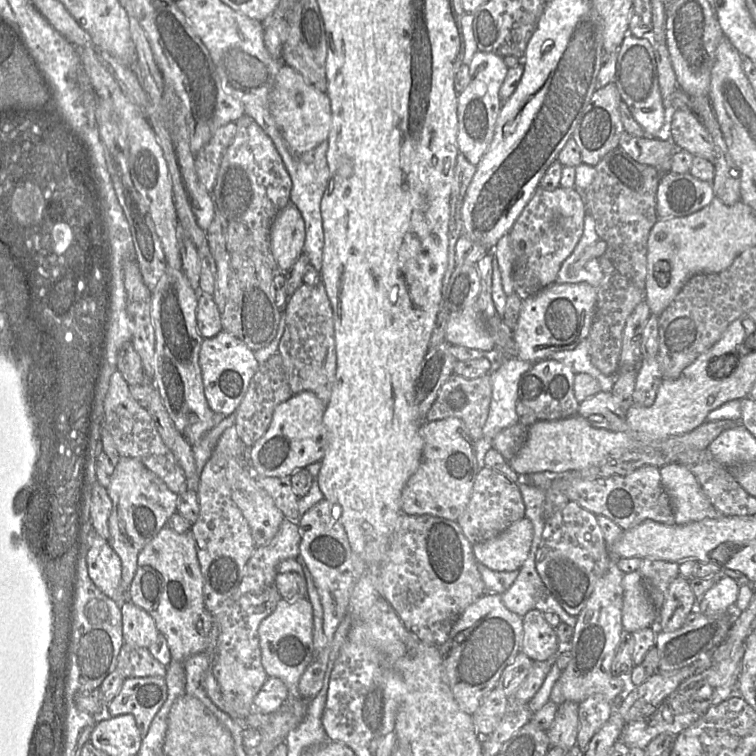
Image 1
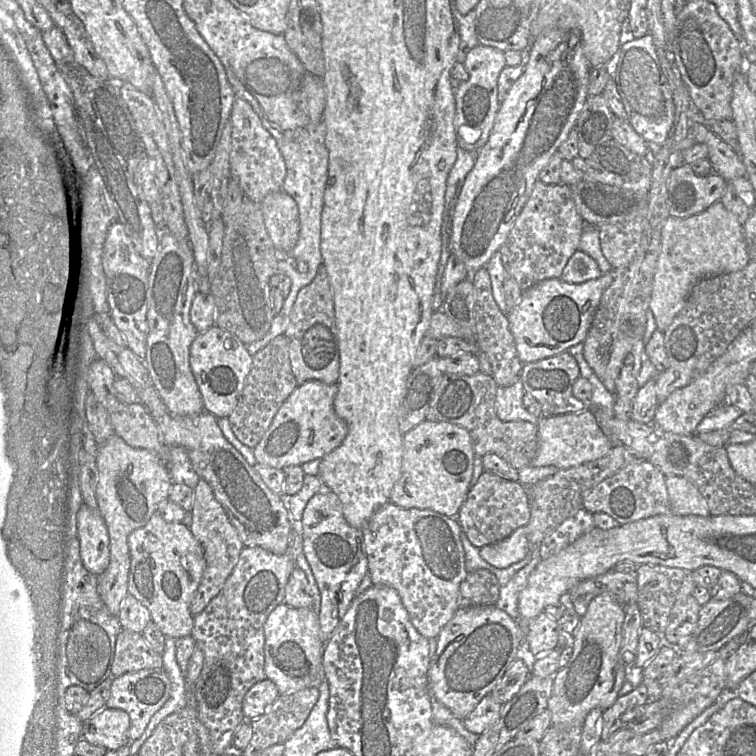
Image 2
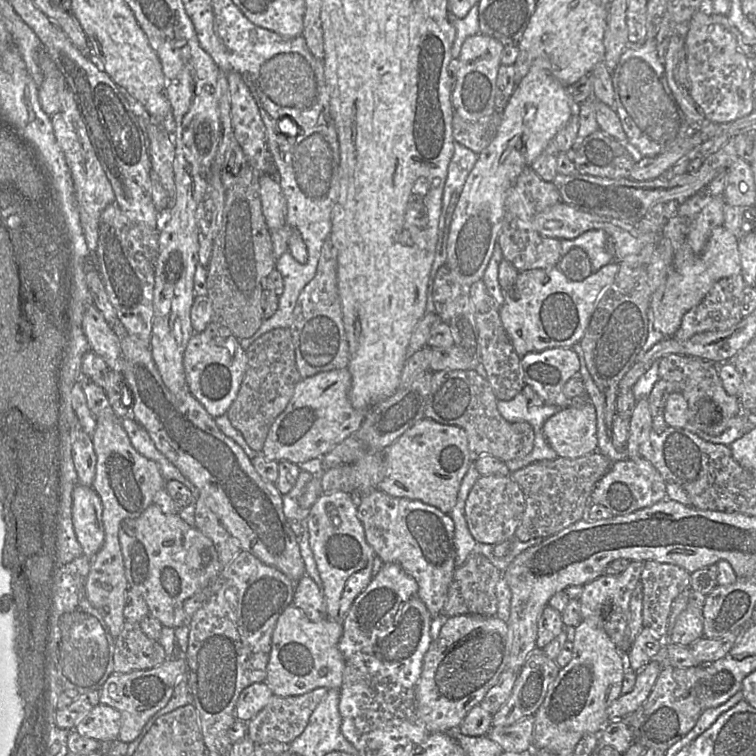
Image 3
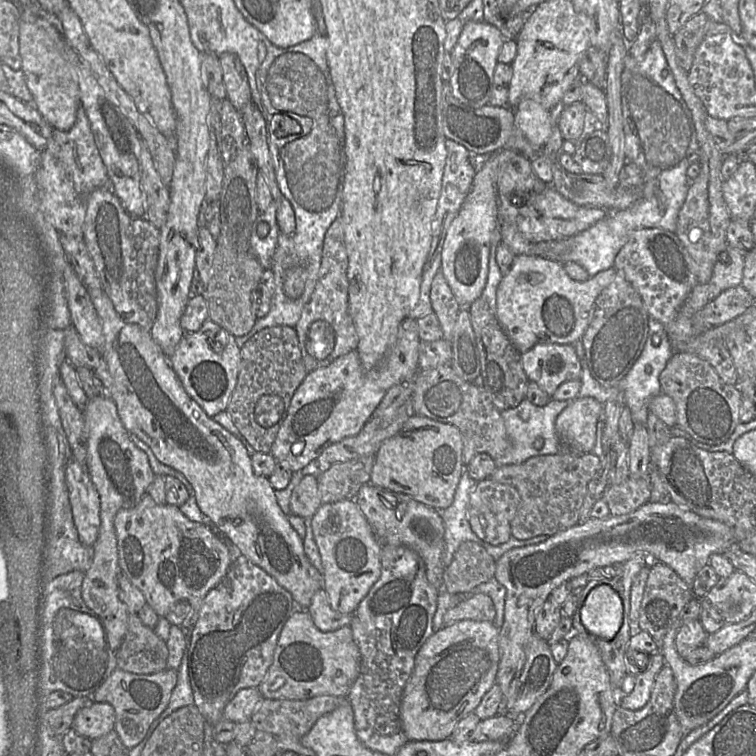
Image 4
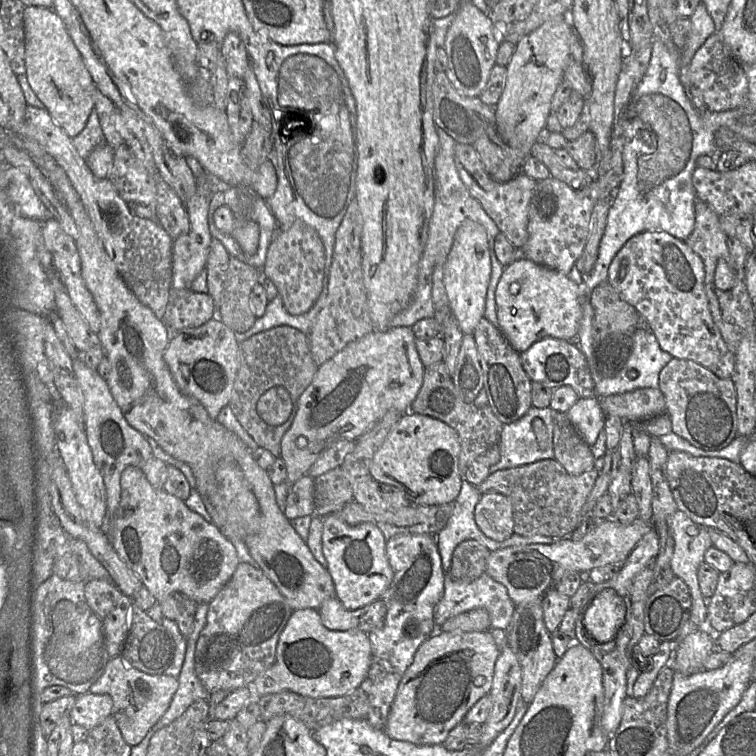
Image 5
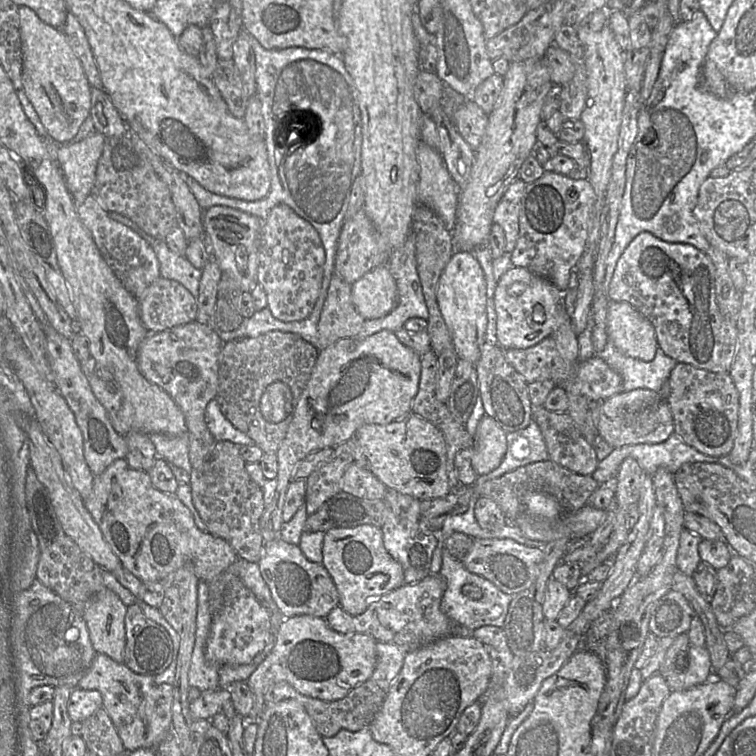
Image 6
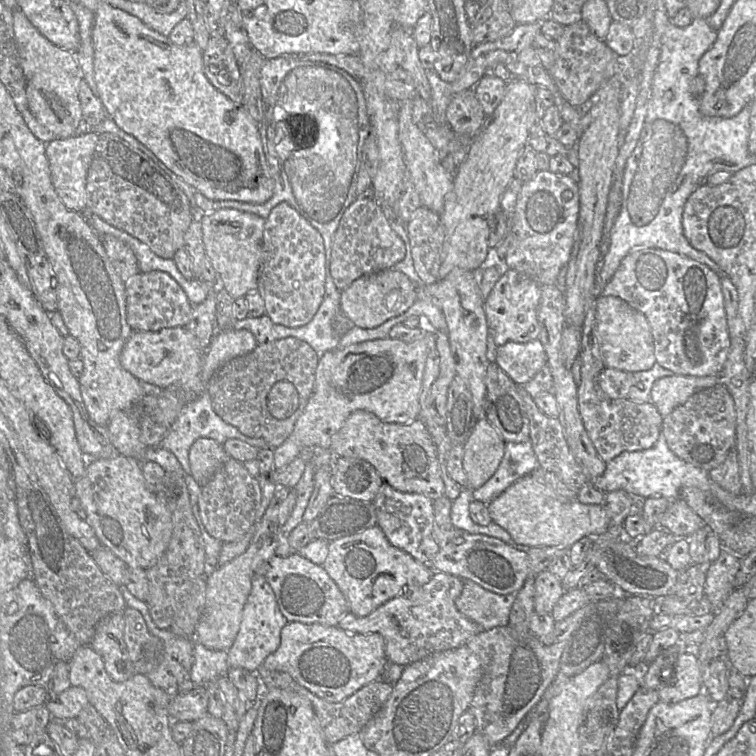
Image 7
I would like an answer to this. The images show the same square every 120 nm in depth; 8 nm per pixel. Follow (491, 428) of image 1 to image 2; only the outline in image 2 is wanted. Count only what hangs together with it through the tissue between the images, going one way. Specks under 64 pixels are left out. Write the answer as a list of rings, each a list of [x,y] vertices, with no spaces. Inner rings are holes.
[[[521,380],[508,387],[497,387],[495,411],[503,422],[525,421],[537,425],[540,418],[530,414],[523,405],[525,391]]]

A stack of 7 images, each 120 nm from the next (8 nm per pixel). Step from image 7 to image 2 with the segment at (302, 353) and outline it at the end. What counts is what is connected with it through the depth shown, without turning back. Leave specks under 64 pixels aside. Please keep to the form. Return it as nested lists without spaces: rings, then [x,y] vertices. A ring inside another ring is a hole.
[[[284,334],[278,335],[252,356],[252,367],[243,390],[227,417],[237,439],[253,449],[269,428],[283,402],[297,386],[291,369],[288,340]]]

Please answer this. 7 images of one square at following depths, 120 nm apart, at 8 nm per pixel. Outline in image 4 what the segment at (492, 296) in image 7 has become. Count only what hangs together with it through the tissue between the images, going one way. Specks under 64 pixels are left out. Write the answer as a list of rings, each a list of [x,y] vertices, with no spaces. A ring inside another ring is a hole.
[[[516,255],[496,291],[496,318],[515,348],[525,353],[537,344],[572,345],[580,340],[594,313],[595,301],[615,278],[614,267],[585,282],[571,279],[563,264],[538,255]]]

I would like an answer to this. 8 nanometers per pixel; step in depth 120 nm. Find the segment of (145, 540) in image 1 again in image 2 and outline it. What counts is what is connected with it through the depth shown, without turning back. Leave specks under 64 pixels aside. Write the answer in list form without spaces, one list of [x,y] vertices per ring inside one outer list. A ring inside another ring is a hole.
[[[115,433],[104,444],[98,446],[96,466],[98,510],[108,529],[110,548],[109,564],[105,571],[97,576],[97,590],[110,613],[118,617],[122,601],[128,594],[128,536],[135,529],[143,527],[157,512],[159,504],[168,499],[173,482],[166,464],[156,453],[133,448]]]

